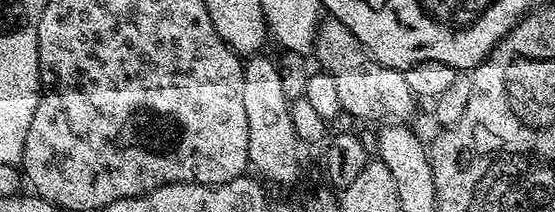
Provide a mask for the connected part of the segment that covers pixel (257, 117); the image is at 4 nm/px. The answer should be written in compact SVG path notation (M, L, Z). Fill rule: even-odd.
M258 53L248 58L243 67L244 108L249 126L249 163L265 178L283 185L293 182L299 175L300 142L293 129L290 102L287 100L276 62Z

